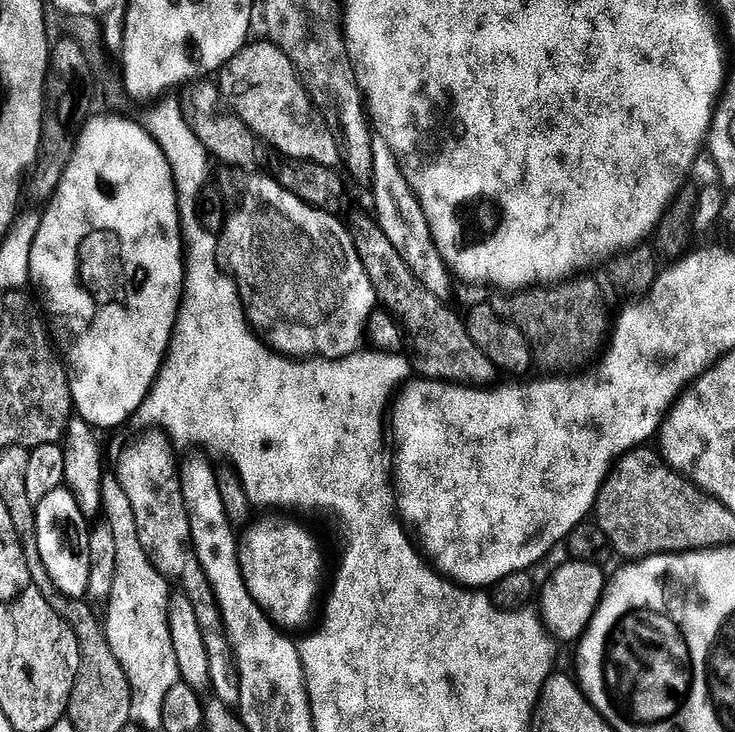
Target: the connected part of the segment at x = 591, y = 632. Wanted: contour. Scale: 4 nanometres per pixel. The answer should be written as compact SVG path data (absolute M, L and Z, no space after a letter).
M632 562L625 565L617 572L613 582L611 579L609 588L599 602L591 622L589 623L584 635L577 641L576 647L576 674L574 673L577 687L583 696L593 706L595 711L601 715L602 711L607 708L606 702L603 701L601 692L608 682L604 677L604 660L606 658L606 646L608 638L620 620L628 615L634 603L643 605L645 603L642 594L642 582L646 582L646 576L632 576L632 572L640 572L640 563Z

